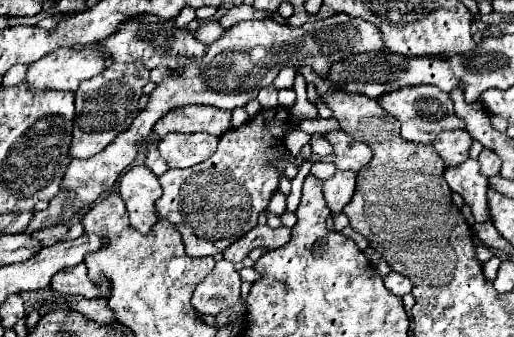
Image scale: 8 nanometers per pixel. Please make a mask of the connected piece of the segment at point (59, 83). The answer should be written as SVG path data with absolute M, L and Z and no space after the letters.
M98 47L58 49L30 63L26 81L32 89L76 91L84 79L92 79L104 69L104 53Z

